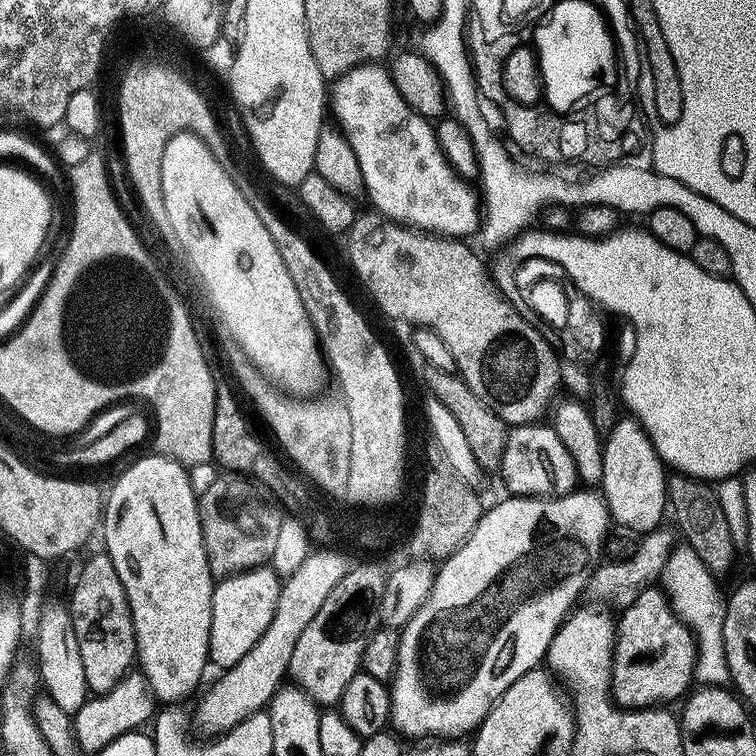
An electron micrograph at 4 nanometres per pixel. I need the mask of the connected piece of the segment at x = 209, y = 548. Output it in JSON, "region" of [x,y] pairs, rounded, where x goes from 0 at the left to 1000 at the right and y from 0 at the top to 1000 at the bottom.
{"region":[[[296,632],[263,656],[262,665],[272,743],[282,763],[313,762],[351,750],[358,742],[373,689],[372,673],[364,665],[353,667],[344,656],[311,656]]]}

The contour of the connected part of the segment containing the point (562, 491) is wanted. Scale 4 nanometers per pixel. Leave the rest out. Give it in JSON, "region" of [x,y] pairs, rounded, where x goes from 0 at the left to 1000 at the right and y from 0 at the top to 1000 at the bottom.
{"region":[[[720,558],[685,561],[673,570],[667,599],[663,601],[659,630],[667,634],[679,657],[751,656],[765,646],[759,607],[733,566]]]}

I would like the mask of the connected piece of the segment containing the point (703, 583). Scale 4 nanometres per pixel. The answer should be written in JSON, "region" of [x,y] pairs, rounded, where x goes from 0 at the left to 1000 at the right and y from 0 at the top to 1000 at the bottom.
{"region":[[[909,722],[890,724],[889,735],[881,743],[876,776],[889,798],[897,817],[910,829],[921,844],[919,898],[931,907],[958,907],[964,903],[960,881],[960,860],[955,849],[955,823],[958,821],[959,790],[952,788],[948,763],[929,749],[929,738]]]}

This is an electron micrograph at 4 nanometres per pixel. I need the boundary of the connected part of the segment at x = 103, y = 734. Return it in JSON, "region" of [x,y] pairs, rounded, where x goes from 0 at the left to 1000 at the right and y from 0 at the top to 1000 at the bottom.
{"region":[[[184,886],[171,888],[151,907],[148,915],[134,915],[123,919],[106,938],[95,947],[95,964],[101,972],[101,981],[107,996],[128,997],[138,988],[144,987],[153,976],[167,972],[169,968],[179,968],[189,964],[189,958],[202,951],[208,940],[209,927],[201,919],[196,899],[190,890]]]}

